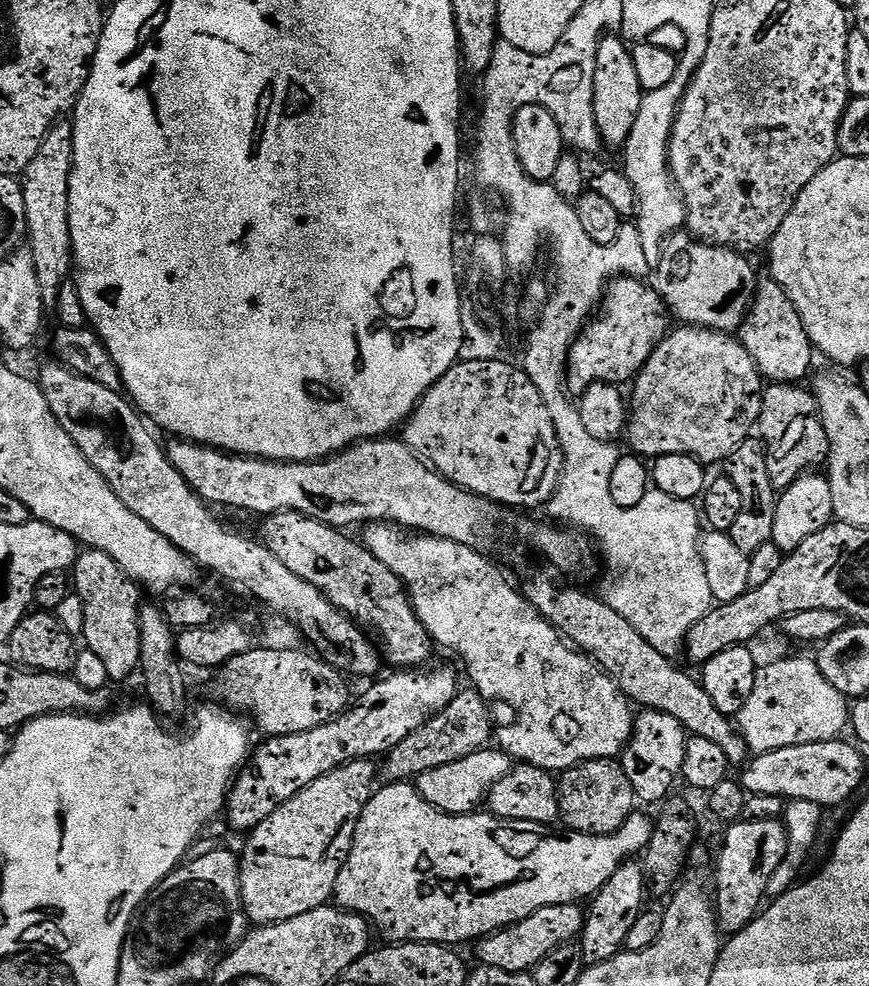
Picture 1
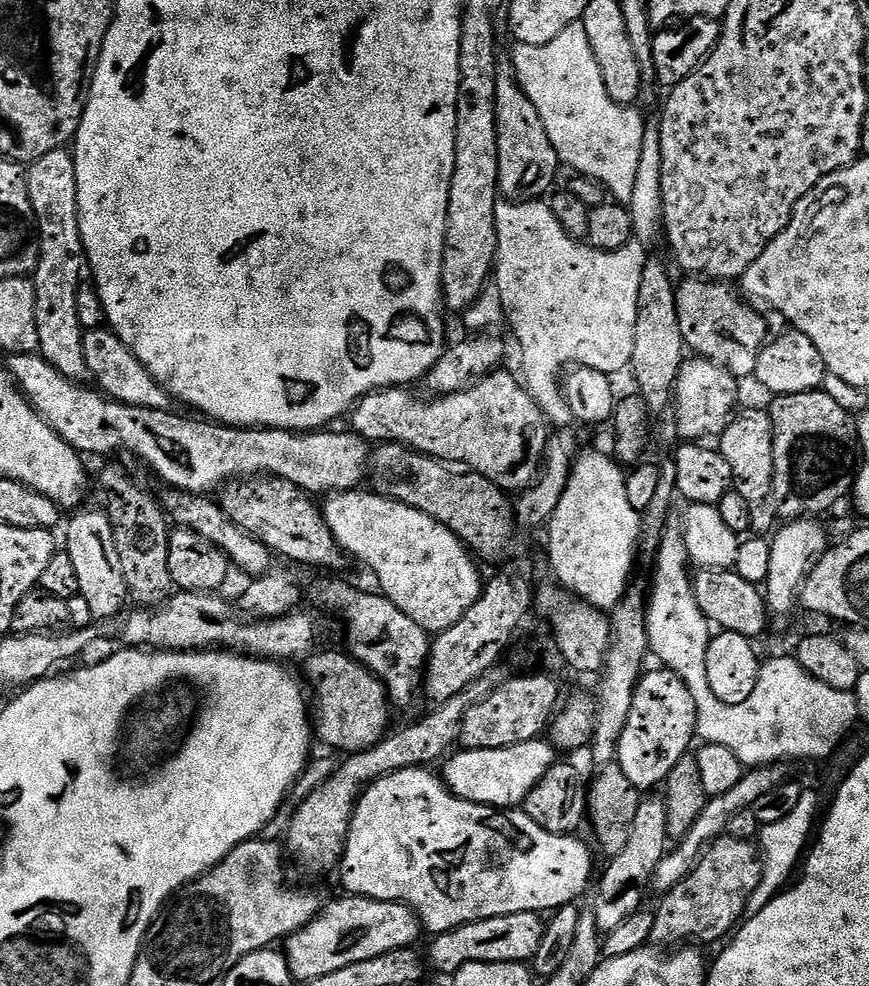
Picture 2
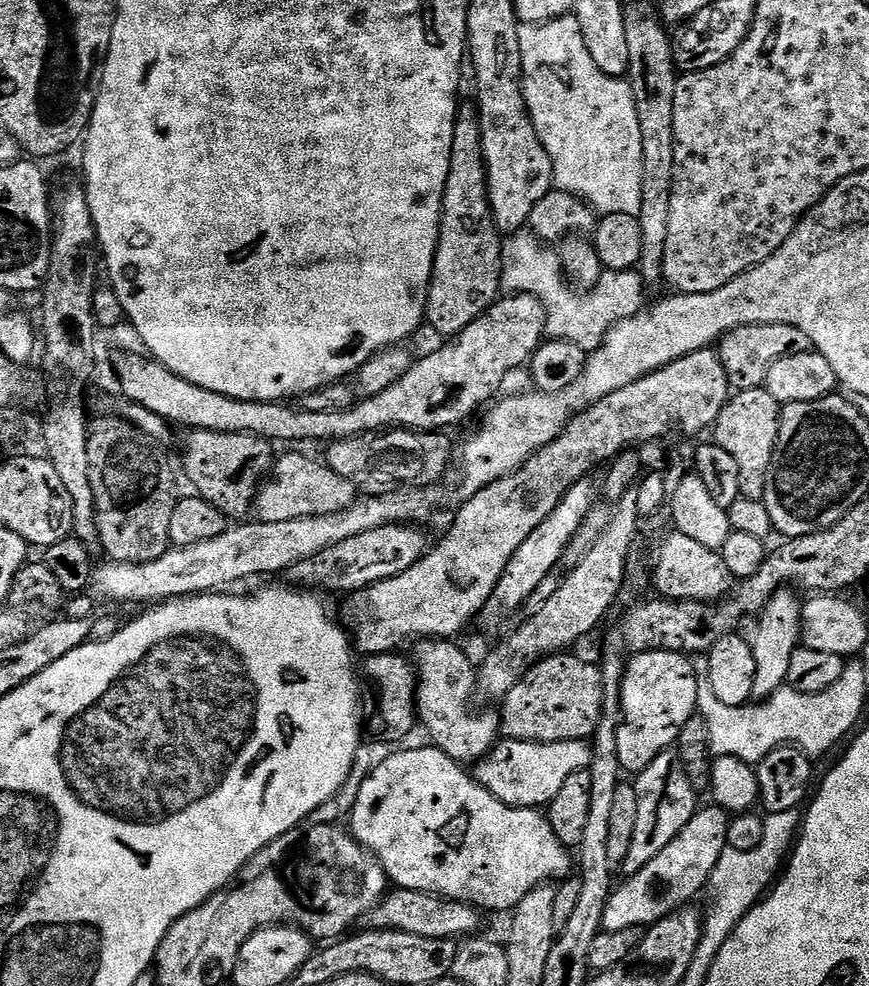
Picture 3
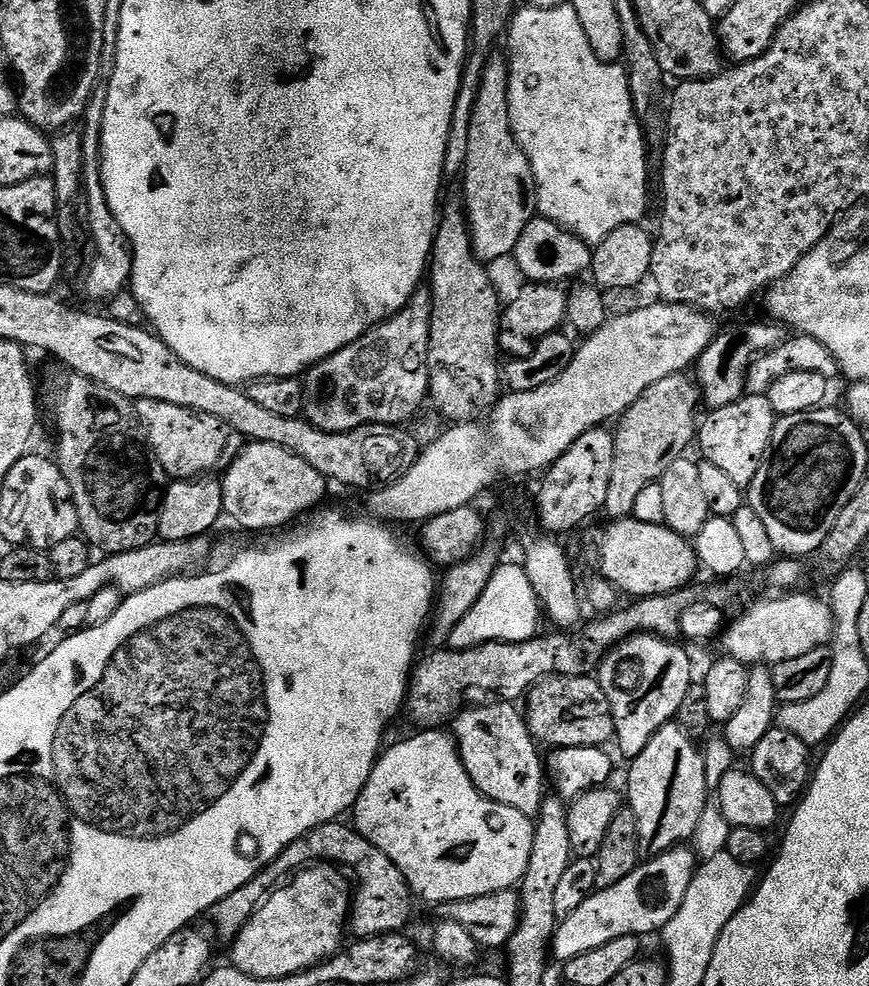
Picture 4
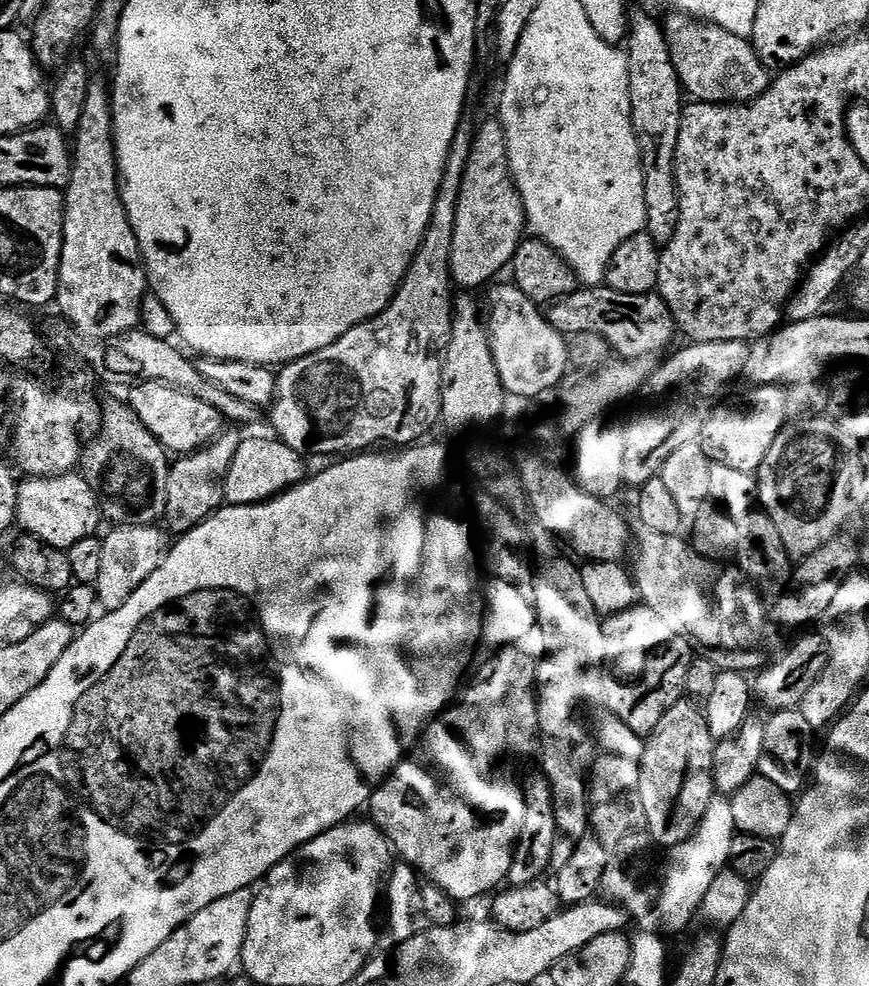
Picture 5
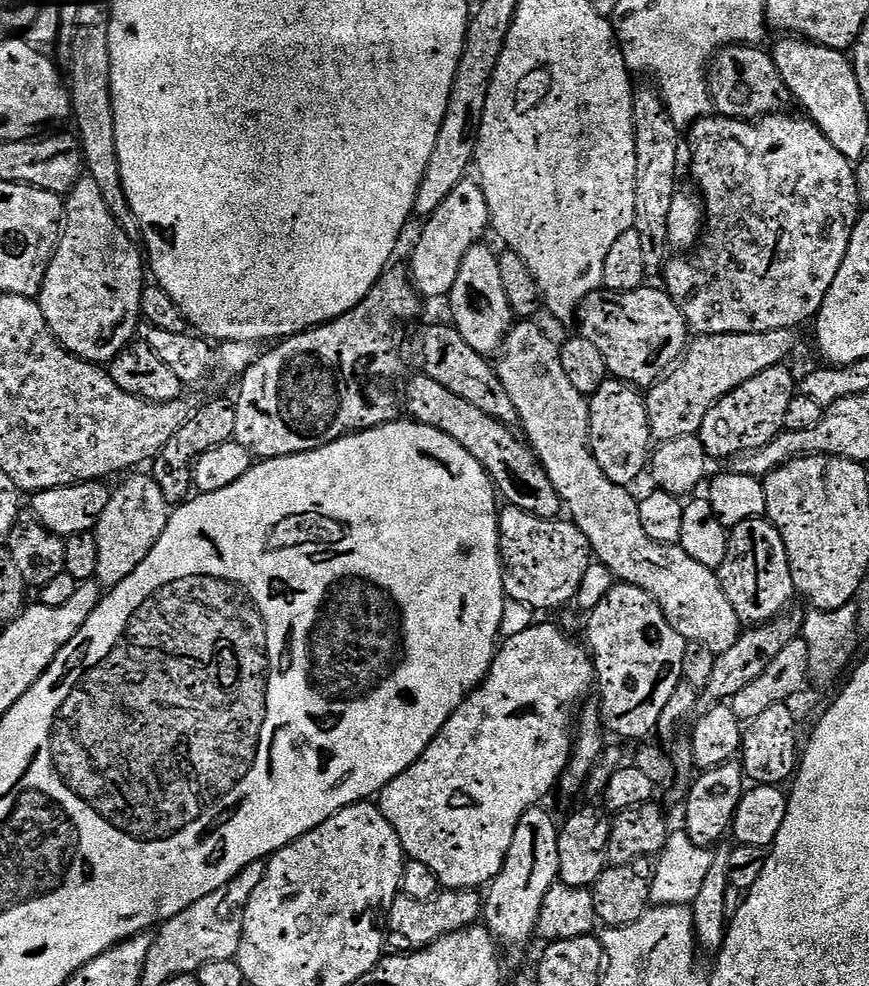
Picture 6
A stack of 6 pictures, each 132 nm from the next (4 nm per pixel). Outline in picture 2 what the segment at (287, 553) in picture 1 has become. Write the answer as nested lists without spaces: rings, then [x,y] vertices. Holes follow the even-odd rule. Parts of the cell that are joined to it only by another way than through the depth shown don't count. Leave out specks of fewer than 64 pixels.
[[[258,475],[229,483],[222,495],[224,497],[219,497],[218,503],[230,522],[246,530],[246,534],[262,542],[277,557],[285,556],[296,564],[309,564],[312,568],[339,566],[342,549],[324,521],[321,509],[317,505],[315,508],[313,497],[294,486],[294,482]]]

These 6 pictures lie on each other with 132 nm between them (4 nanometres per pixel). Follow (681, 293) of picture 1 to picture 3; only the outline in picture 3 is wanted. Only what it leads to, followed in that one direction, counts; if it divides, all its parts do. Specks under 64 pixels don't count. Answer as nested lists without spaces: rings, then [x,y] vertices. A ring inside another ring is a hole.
[[[747,324],[730,330],[725,336],[720,337],[718,351],[729,385],[736,392],[745,392],[763,385],[770,366],[774,362],[778,362],[778,358],[810,352],[813,351],[813,347],[810,338],[806,338],[806,334],[802,334],[802,330],[794,330],[794,326]]]

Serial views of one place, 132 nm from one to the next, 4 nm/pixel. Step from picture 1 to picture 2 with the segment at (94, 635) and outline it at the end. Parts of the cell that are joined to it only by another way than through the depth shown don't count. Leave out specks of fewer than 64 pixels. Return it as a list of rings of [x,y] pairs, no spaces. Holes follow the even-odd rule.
[[[80,510],[68,524],[68,544],[66,551],[74,562],[74,574],[78,574],[80,596],[86,598],[90,614],[94,618],[112,616],[116,618],[125,611],[128,587],[122,578],[122,566],[118,562],[118,550],[114,546],[114,530],[107,515],[100,512]],[[124,608],[124,609],[123,609]]]

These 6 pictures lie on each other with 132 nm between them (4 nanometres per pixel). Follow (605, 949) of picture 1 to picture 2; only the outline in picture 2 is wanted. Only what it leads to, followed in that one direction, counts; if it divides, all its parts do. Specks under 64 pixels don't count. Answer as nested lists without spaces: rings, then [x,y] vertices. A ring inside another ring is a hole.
[[[659,797],[641,801],[625,849],[608,862],[608,868],[603,872],[600,882],[598,880],[595,885],[597,888],[592,911],[601,935],[605,936],[615,930],[630,914],[641,909],[644,890],[646,892],[651,885],[653,872],[668,850],[666,842],[669,838],[664,802]]]

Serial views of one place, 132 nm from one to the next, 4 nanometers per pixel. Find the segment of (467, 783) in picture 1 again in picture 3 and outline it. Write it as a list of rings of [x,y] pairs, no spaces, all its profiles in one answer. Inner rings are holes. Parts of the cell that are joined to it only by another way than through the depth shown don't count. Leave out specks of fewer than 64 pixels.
[[[505,739],[476,761],[474,779],[506,806],[540,810],[558,798],[558,790],[562,790],[570,774],[586,772],[591,765],[592,746],[588,740],[535,744],[529,740]]]

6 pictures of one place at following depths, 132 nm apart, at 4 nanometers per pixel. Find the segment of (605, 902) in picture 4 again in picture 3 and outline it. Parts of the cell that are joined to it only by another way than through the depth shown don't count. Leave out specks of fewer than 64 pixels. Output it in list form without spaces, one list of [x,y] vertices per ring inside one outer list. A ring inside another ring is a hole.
[[[715,806],[701,807],[690,818],[686,826],[682,827],[680,833],[660,854],[651,858],[636,874],[627,877],[622,883],[617,883],[612,889],[604,910],[603,931],[613,932],[614,930],[626,930],[627,928],[647,929],[649,926],[658,923],[662,918],[672,915],[679,908],[691,905],[692,899],[701,891],[707,889],[708,880],[712,876],[714,866],[718,866],[718,858],[722,858],[726,842],[726,830],[728,829],[729,813]]]

